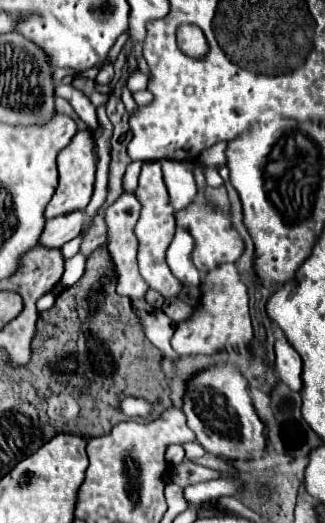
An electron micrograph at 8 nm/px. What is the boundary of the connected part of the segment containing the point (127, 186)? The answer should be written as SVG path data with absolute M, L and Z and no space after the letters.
M133 161L131 166L127 167L127 171L123 177L123 186L125 190L135 190L137 188L137 178L139 178L139 172L141 172L142 161Z

